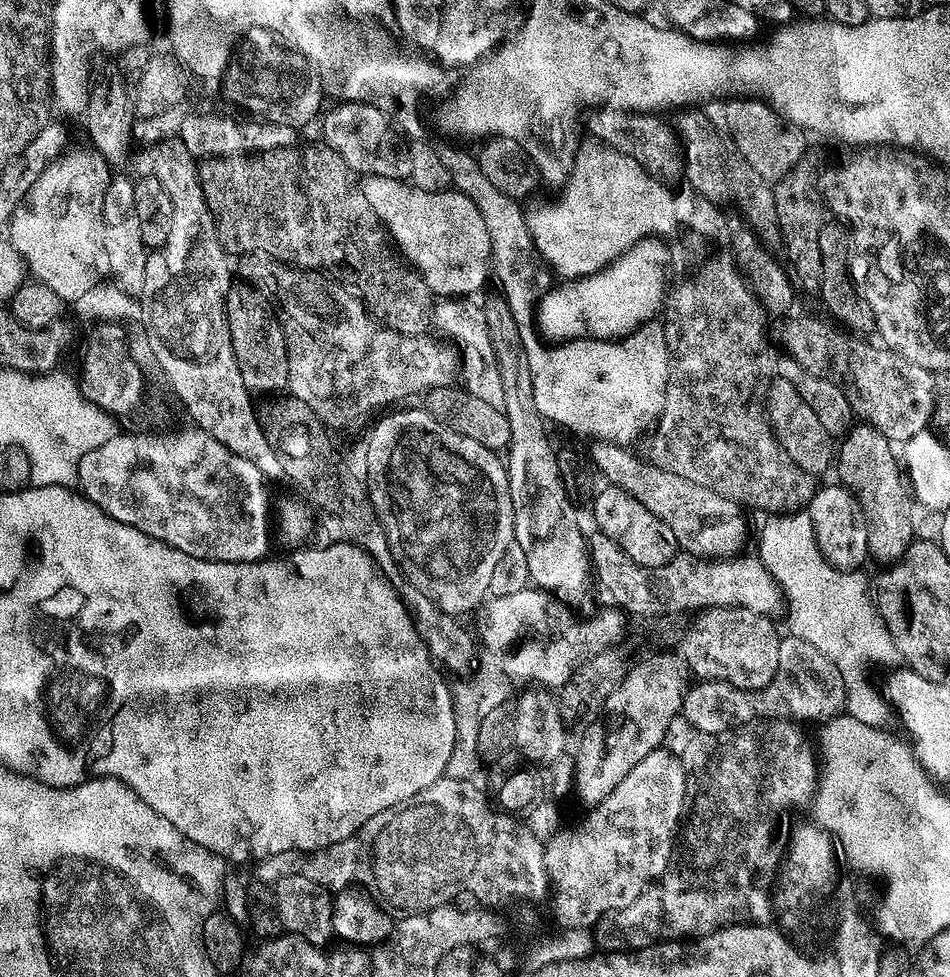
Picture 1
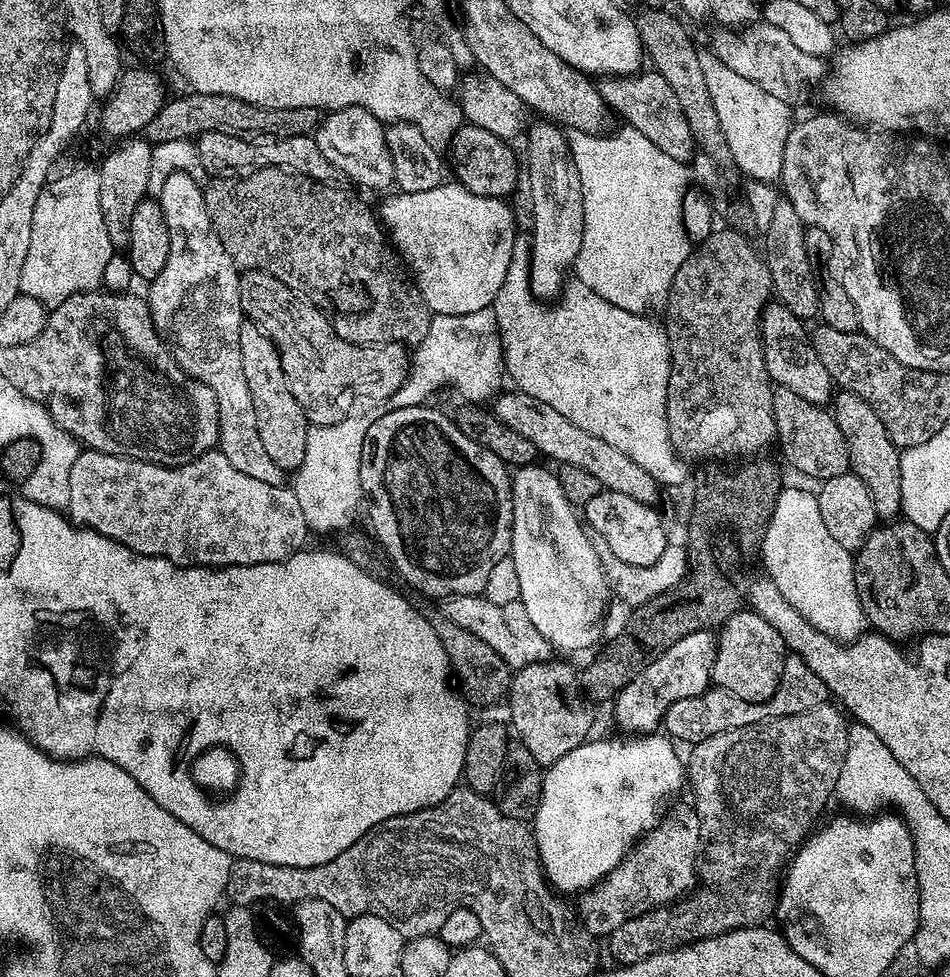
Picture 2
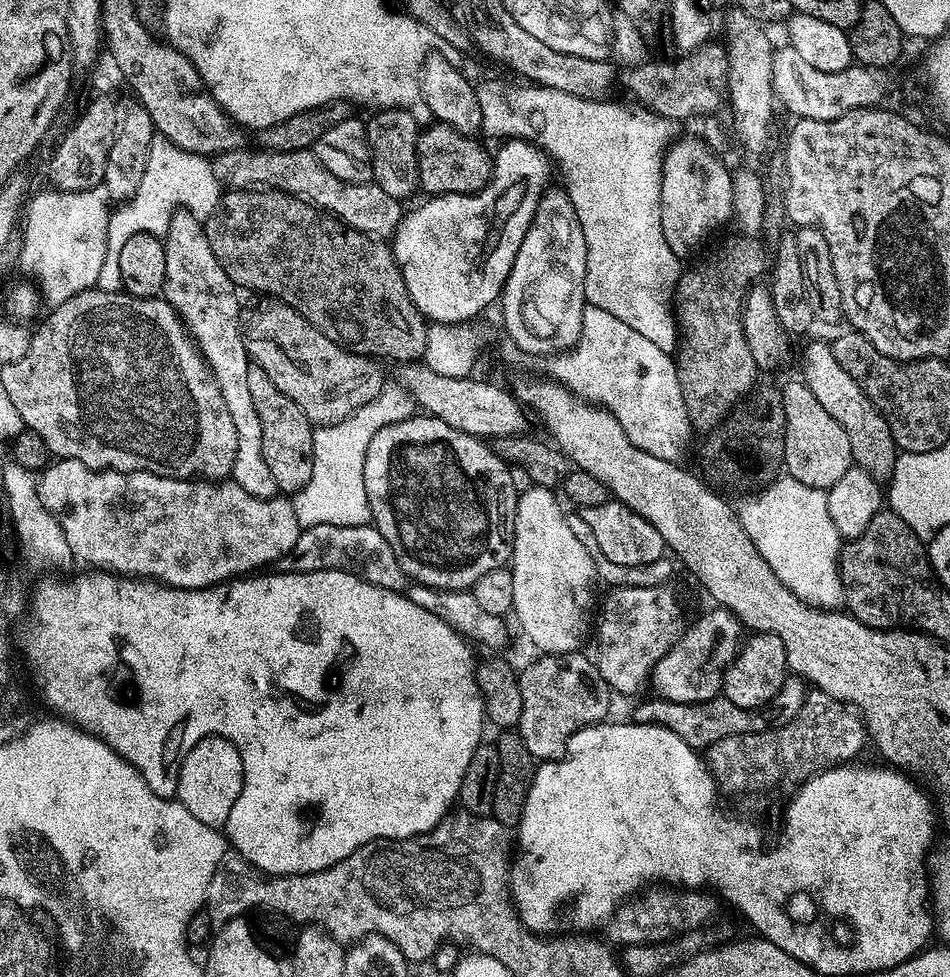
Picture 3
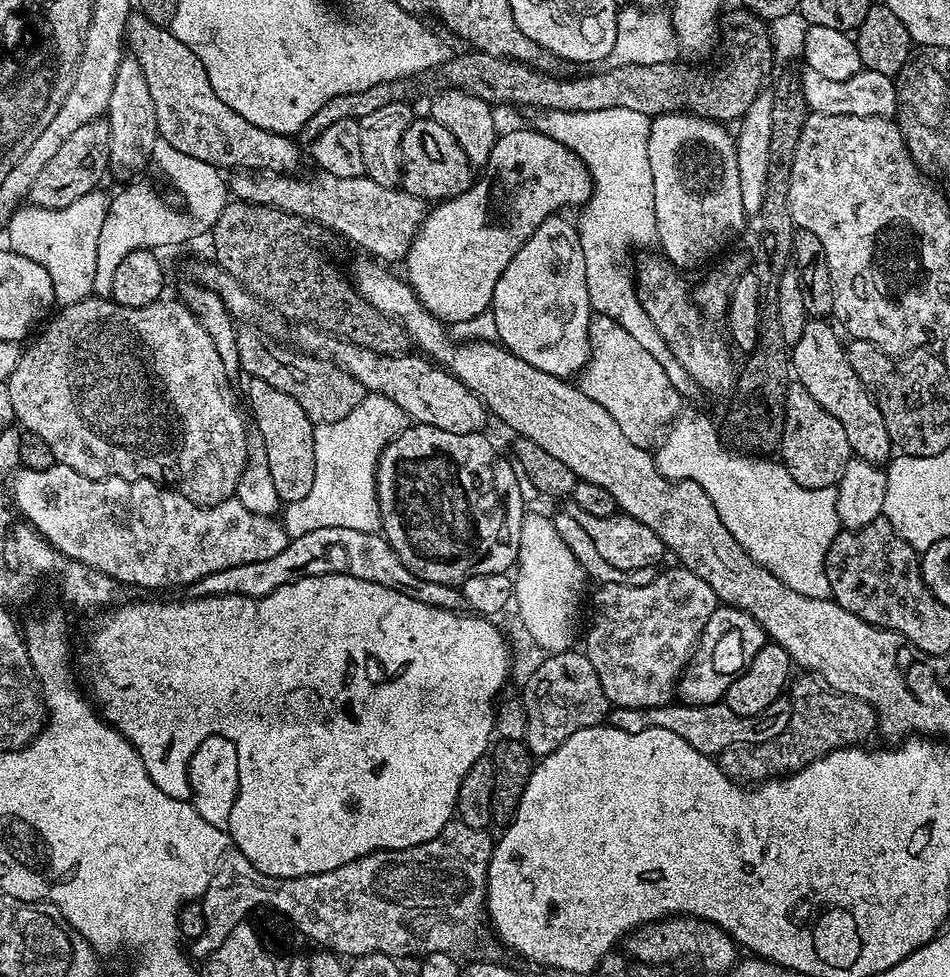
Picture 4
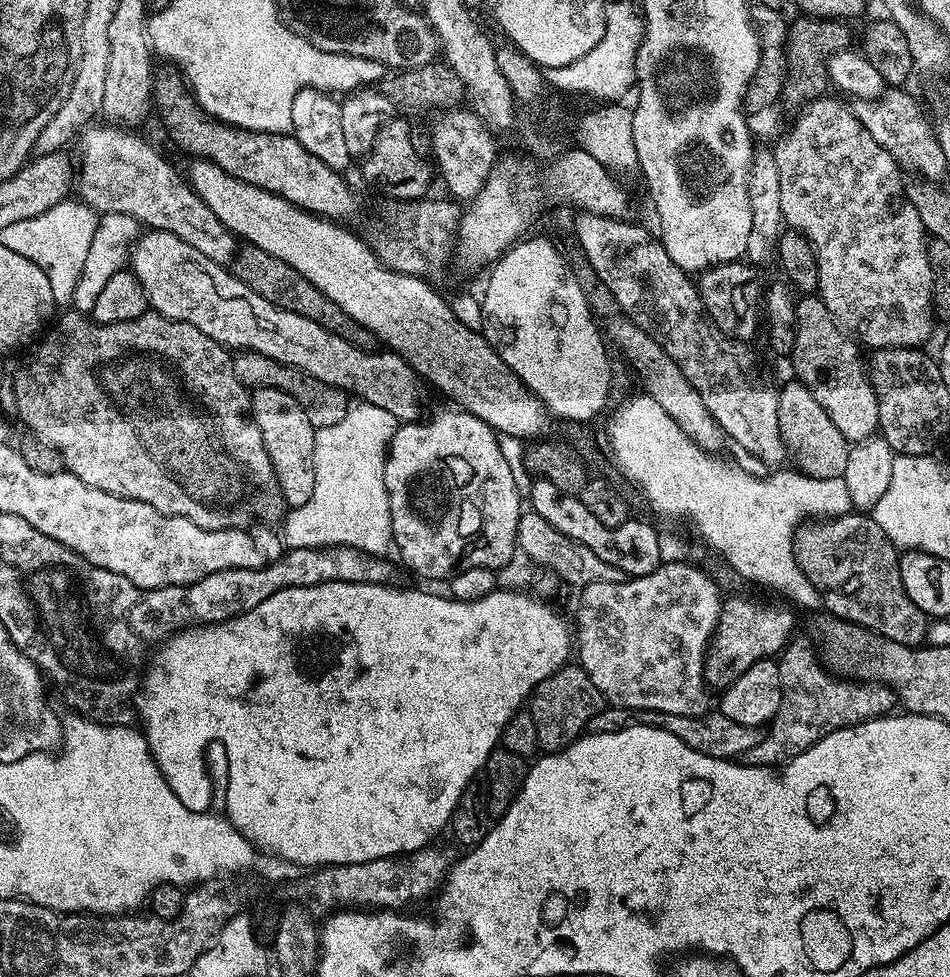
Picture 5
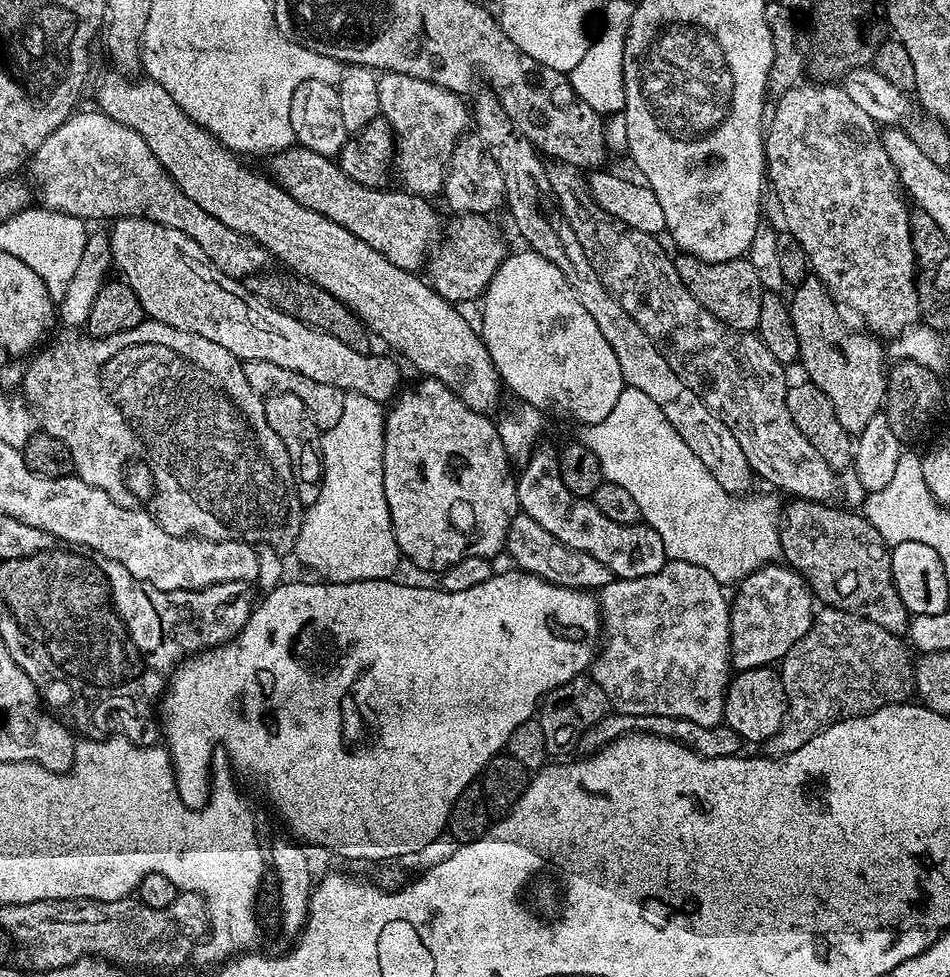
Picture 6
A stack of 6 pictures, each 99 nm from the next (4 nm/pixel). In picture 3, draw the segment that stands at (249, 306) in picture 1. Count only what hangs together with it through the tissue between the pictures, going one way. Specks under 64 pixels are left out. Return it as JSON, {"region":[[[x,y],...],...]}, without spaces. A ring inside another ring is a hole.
{"region":[[[249,367],[246,383],[250,399],[254,401],[254,410],[258,410],[258,422],[262,422],[262,458],[266,458],[270,474],[274,474],[276,491],[280,494],[298,493],[306,482],[310,482],[310,474],[314,470],[314,425],[297,404],[290,402],[290,398],[270,382],[270,374],[266,374],[266,370]]]}

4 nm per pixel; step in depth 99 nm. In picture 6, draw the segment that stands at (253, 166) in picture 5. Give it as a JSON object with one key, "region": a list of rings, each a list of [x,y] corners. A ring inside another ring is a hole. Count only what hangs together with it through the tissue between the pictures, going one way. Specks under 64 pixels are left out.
{"region":[[[299,146],[285,148],[283,152],[275,153],[271,160],[271,179],[275,180],[282,190],[286,190],[286,194],[290,194],[290,198],[294,198],[294,202],[306,206],[306,210],[314,210],[314,214],[322,214],[326,218],[330,218],[330,222],[338,222],[338,226],[350,230],[350,234],[354,234],[354,238],[362,238],[362,242],[366,242],[366,246],[378,250],[378,254],[382,254],[391,264],[402,270],[419,273],[425,267],[434,245],[442,236],[440,216],[428,205],[431,203],[425,197],[414,195],[407,190],[387,192],[387,187],[384,186],[367,188],[365,184],[354,182],[354,178],[350,178],[350,174],[343,172],[333,157],[323,156],[309,148]]]}

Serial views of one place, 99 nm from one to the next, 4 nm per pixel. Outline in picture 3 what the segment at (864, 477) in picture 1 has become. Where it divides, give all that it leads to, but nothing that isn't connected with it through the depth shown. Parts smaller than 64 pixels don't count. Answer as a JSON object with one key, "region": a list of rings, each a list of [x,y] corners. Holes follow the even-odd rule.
{"region":[[[826,339],[816,340],[804,352],[804,373],[802,379],[810,390],[814,390],[814,398],[827,410],[831,416],[846,430],[846,438],[850,438],[850,450],[855,467],[866,470],[870,478],[881,482],[892,479],[892,471],[896,465],[898,449],[890,434],[890,426],[886,418],[866,398],[862,386],[838,366],[838,358],[834,358],[832,345]]]}

